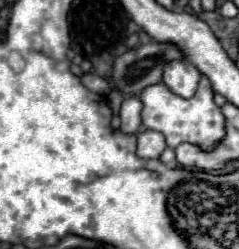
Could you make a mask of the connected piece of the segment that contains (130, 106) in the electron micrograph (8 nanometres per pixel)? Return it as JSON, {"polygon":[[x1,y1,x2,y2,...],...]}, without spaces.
{"polygon":[[132,96,132,98,122,102,122,108,120,108,120,120,122,120,120,130,122,132,126,132,126,134,138,132,138,126,142,124,140,110,142,110,142,106,140,106,140,98,138,96]]}

